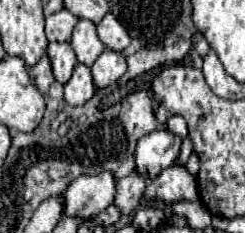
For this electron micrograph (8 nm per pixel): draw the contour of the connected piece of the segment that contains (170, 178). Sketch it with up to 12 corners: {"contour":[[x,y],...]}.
{"contour":[[173,163],[151,179],[147,199],[197,201],[197,179]]}

